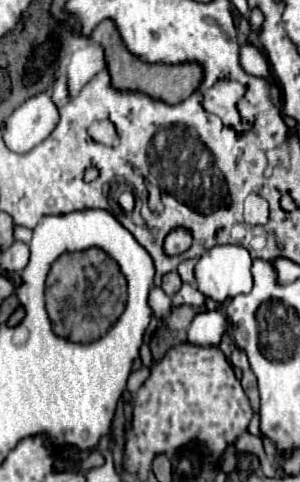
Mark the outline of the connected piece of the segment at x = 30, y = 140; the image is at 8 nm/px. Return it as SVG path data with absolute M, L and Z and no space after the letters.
M47 91L29 97L5 121L3 139L15 153L27 153L59 123L59 109Z

